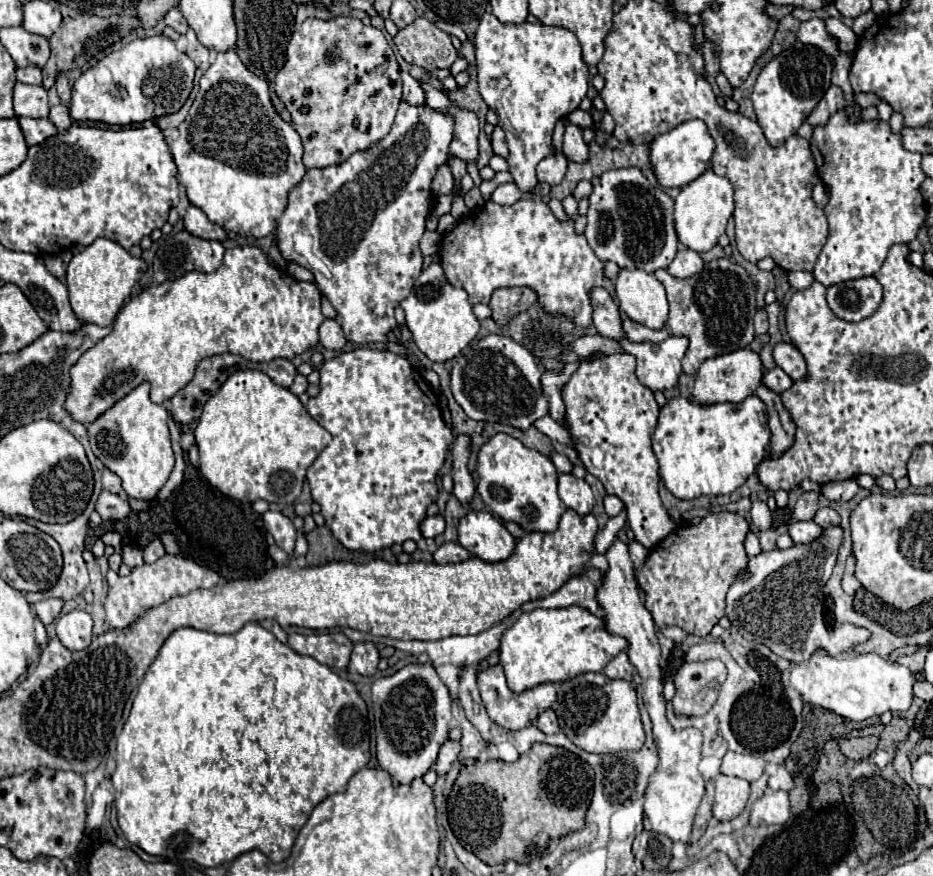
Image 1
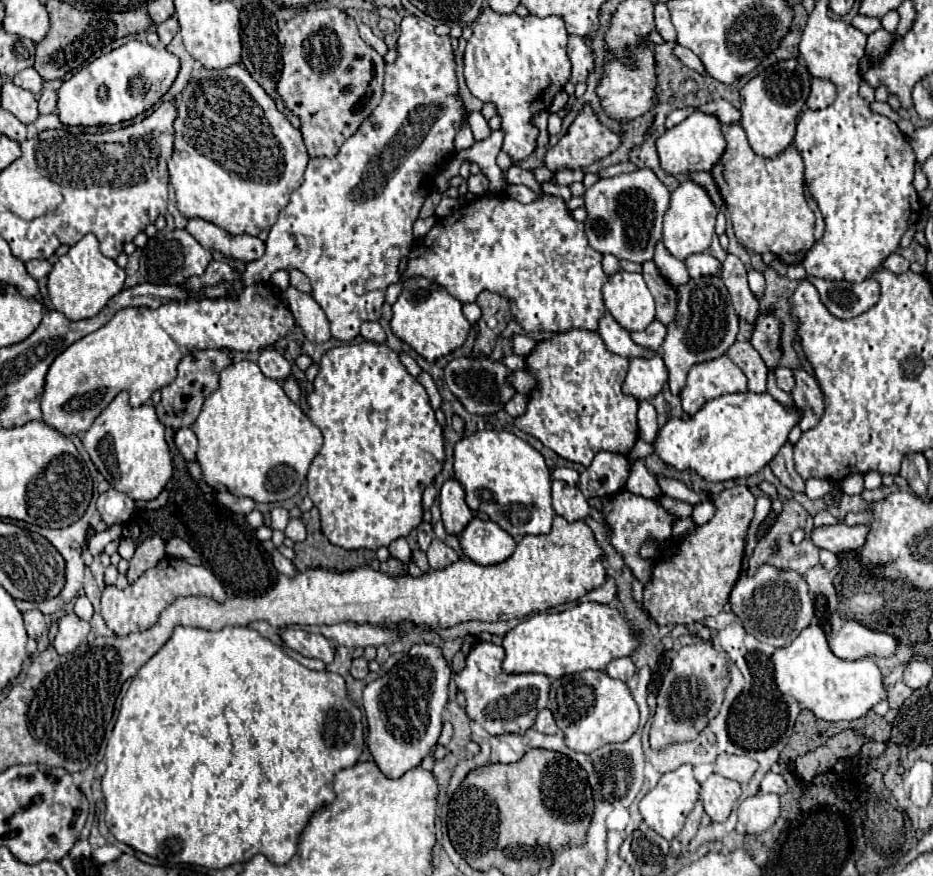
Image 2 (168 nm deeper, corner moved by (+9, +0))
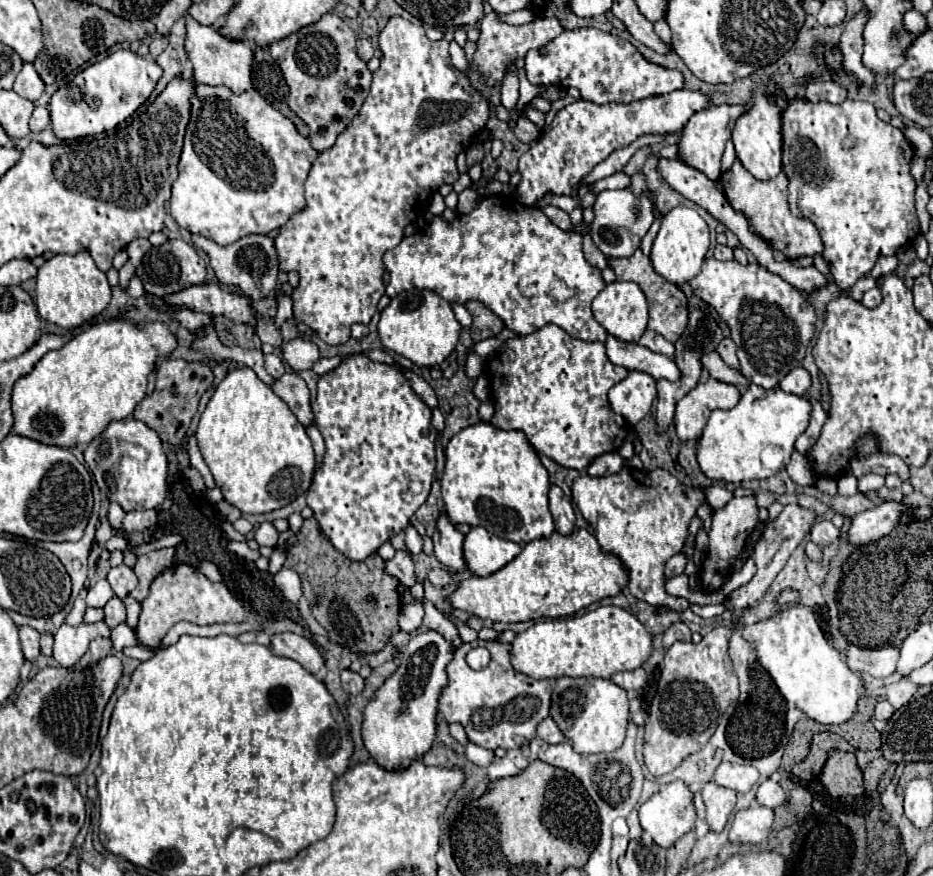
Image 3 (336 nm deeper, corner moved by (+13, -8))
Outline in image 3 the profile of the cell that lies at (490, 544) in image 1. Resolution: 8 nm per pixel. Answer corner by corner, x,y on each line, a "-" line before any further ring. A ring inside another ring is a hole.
472,527
464,539
464,559
470,573
488,577
510,563
522,547
514,541
490,535
484,527

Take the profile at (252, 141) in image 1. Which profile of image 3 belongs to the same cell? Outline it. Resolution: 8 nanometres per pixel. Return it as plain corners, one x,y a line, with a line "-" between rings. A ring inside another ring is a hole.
196,85
196,93
190,99
190,123
184,135
184,147
178,163
178,179
172,185
170,213
174,221
190,233
204,235
218,245
230,245
246,235
266,235
280,229
292,213
304,207
304,181
318,157
310,147
310,141
302,137
294,123
276,111
254,89
242,95
230,91
224,85

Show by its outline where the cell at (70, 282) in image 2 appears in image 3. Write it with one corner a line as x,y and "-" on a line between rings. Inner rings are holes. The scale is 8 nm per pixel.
80,251
76,255
54,255
50,261
46,261
36,275
36,307
40,317
44,317
48,323
54,323
62,329
76,329
84,325
86,321
100,315
112,297
112,287
106,279
106,273
100,271
94,263
94,259

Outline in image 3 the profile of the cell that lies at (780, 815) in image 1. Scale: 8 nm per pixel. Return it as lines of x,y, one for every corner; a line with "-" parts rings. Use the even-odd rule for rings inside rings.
750,805
748,809
742,809
734,815
732,829
730,829
730,841
732,843
764,843
770,835
774,811
770,807
762,805

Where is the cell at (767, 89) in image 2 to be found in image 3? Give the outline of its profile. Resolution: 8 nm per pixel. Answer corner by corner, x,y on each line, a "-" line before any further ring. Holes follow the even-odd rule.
778,83
758,85
752,91
750,105
732,129
732,141
738,159
760,181
768,181
782,171
782,111
786,111
788,103
790,99
784,95

